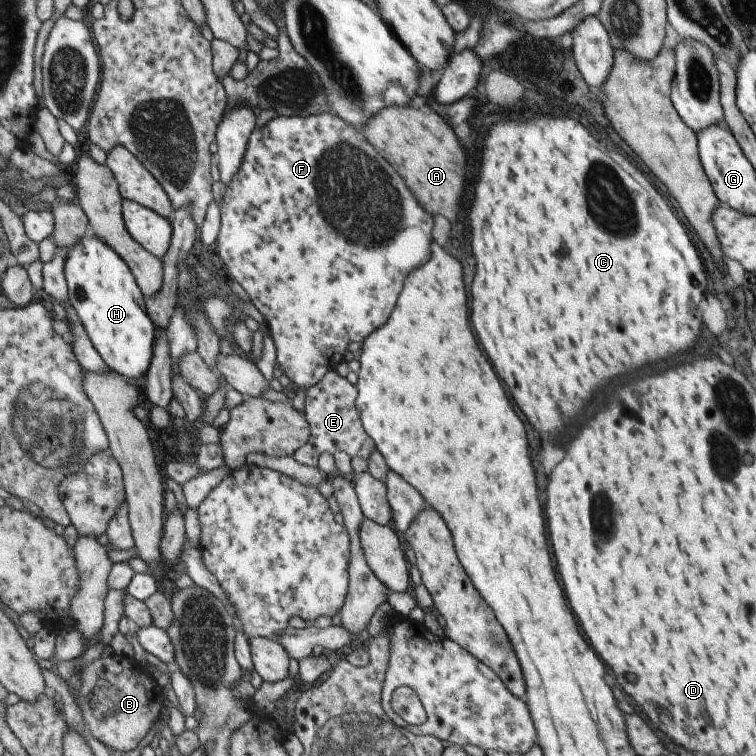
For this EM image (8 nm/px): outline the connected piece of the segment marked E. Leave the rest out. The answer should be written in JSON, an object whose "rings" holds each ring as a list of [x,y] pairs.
{"rings":[[[329,369],[315,386],[305,389],[303,413],[309,425],[309,438],[291,456],[297,464],[317,467],[317,457],[321,452],[331,455],[333,452],[345,452],[350,458],[354,456],[368,458],[375,449],[374,442],[361,426],[361,420],[354,405],[356,396],[356,386],[351,385],[345,377],[337,375],[332,369]]]}

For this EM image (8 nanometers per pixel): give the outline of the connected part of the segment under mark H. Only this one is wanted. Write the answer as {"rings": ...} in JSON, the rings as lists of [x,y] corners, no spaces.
{"rings":[[[86,234],[68,248],[63,264],[67,300],[75,311],[85,336],[109,370],[122,379],[142,381],[152,357],[154,326],[147,316],[145,298],[137,288],[132,272],[95,235]]]}

